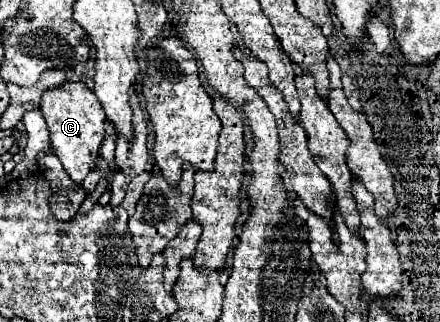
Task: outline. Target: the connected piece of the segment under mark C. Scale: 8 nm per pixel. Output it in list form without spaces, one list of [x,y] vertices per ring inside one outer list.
[[[67,80],[61,86],[43,92],[39,108],[47,120],[51,146],[57,158],[61,160],[71,180],[75,180],[75,184],[81,184],[89,174],[89,170],[95,166],[101,142],[105,138],[105,128],[103,128],[105,114],[103,114],[103,108],[99,106],[97,96],[93,94],[93,90],[85,86],[83,80],[79,82]]]

